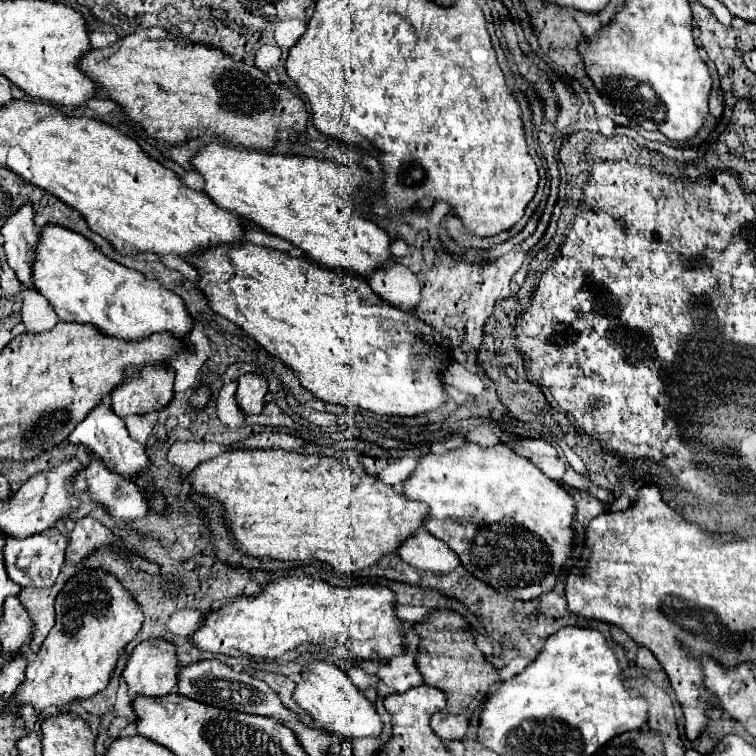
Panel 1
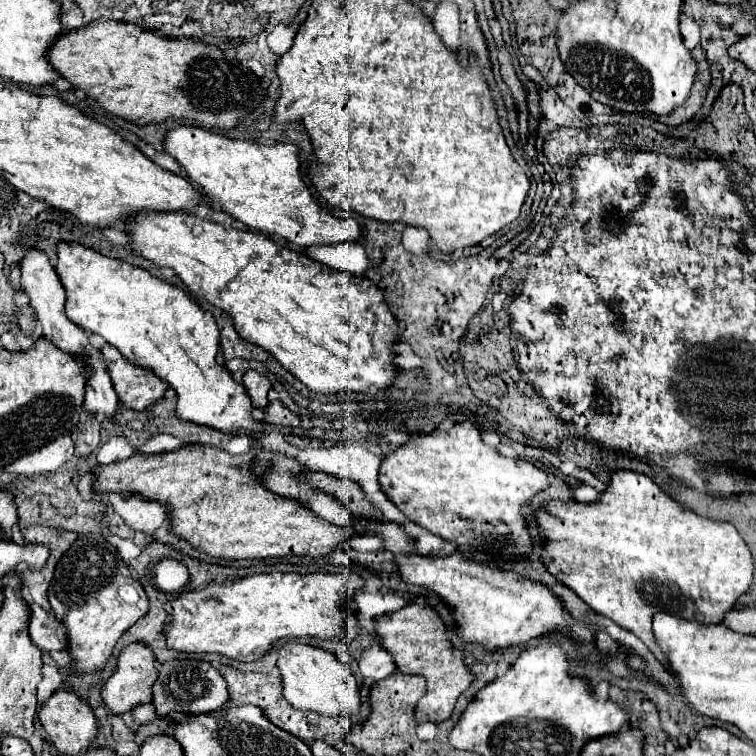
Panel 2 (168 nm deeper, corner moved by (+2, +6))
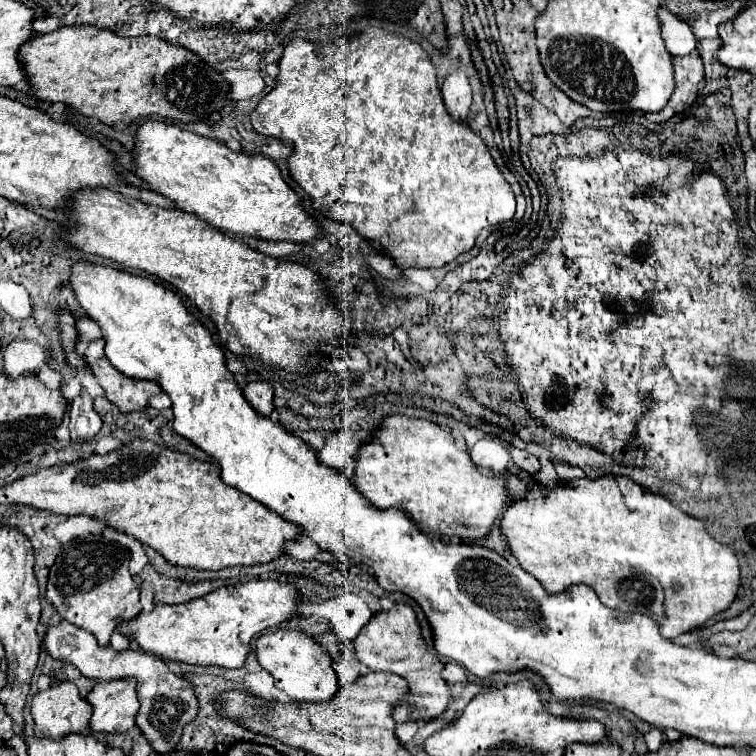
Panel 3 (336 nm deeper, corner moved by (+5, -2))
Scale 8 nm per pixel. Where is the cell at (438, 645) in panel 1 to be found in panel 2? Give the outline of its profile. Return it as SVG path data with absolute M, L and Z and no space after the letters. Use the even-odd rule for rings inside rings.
M408 603L396 613L388 613L378 619L376 635L382 639L382 645L392 653L396 665L402 673L422 675L426 679L428 691L416 705L416 719L418 723L442 723L450 717L450 711L440 703L456 703L456 699L470 687L474 675L470 673L468 665L464 663L462 651L456 651L448 637L446 625L438 617L434 609L422 609L418 603ZM428 705L430 711L428 711Z

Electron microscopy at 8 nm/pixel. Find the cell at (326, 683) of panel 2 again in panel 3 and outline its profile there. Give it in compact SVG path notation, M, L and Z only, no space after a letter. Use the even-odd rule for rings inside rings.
M277 629L263 633L257 639L257 661L273 675L275 687L285 691L293 701L329 701L339 691L337 671L331 665L329 653L303 631Z

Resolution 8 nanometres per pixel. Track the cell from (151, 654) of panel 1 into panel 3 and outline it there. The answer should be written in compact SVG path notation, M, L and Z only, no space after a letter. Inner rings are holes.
M133 679L97 681L87 701L93 707L89 727L95 733L127 733L135 727L139 701Z

